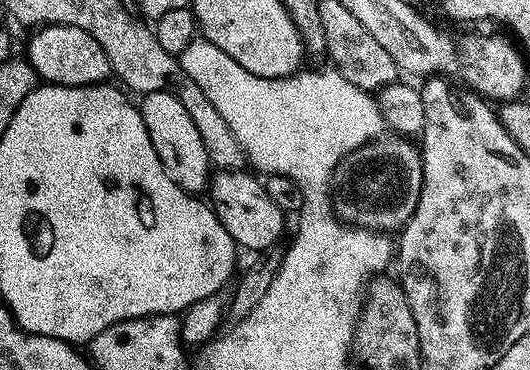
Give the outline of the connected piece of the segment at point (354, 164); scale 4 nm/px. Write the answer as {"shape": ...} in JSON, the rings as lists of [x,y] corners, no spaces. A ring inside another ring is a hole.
{"shape":[[[386,135],[357,149],[337,166],[331,186],[333,211],[346,225],[393,235],[404,229],[415,215],[422,187],[420,148],[412,140]]]}

